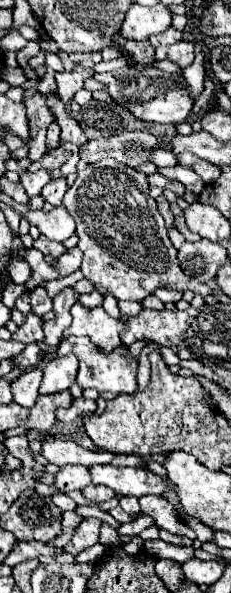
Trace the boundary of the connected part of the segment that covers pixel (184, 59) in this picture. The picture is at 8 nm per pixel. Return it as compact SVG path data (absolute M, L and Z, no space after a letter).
M179 42L179 44L171 44L171 46L159 46L155 48L155 58L157 60L171 60L173 64L187 68L193 64L193 44L191 42Z

